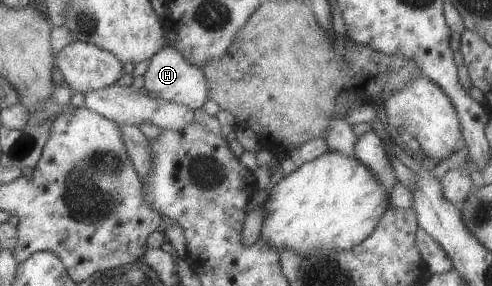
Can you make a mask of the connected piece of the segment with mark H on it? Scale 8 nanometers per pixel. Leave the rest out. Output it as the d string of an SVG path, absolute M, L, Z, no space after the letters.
M165 46L151 57L147 68L142 75L143 89L155 97L177 105L184 105L196 110L207 100L207 80L203 77L202 69L183 59L175 48Z

